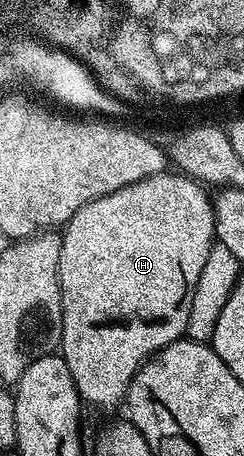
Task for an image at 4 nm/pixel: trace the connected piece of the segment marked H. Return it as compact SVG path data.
M174 170L161 172L158 176L149 176L135 184L124 186L107 196L96 198L76 214L61 229L62 245L60 246L60 286L62 287L62 342L60 355L72 374L72 382L76 386L79 397L86 400L94 408L114 408L121 405L126 399L126 391L130 389L132 378L143 364L159 352L164 346L168 346L173 340L181 340L186 336L186 327L190 321L192 310L192 298L196 290L196 282L200 282L200 270L204 270L204 262L208 262L208 254L212 251L216 237L214 234L214 205L211 193L199 181Z

